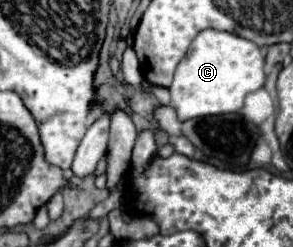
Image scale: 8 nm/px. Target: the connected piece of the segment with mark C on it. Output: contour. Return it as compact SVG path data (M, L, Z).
M205 29L201 31L187 55L177 65L171 91L171 107L177 111L181 121L207 115L235 113L243 107L245 95L257 91L265 83L265 49L257 47L253 41L243 39L235 33Z

